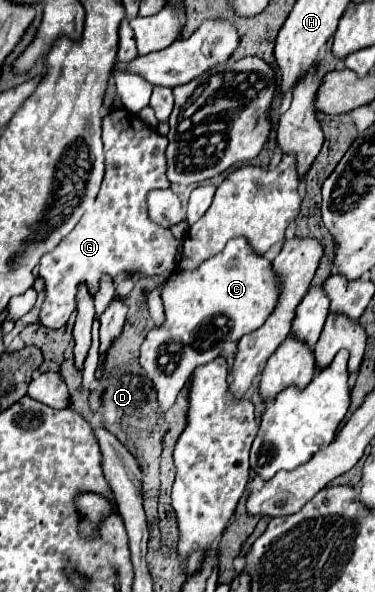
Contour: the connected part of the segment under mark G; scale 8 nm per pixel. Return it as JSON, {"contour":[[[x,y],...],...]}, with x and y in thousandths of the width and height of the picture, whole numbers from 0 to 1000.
{"contour":[[[301,181],[275,198],[275,242],[280,242],[280,302],[269,313],[269,323],[237,356],[216,367],[216,373],[200,380],[200,387],[168,400],[168,414],[157,414],[109,434],[104,444],[104,465],[120,475],[120,508],[104,525],[104,549],[157,556],[173,552],[189,529],[205,522],[205,488],[211,481],[232,481],[237,498],[253,498],[264,492],[264,478],[280,465],[307,471],[312,465],[440,465],[472,454],[477,448],[477,417],[483,410],[456,397],[451,387],[424,383],[392,367],[392,326],[408,319],[451,319],[456,309],[440,296],[440,252],[445,235],[429,231],[408,215],[397,215],[365,191],[349,191],[328,181]]]}

